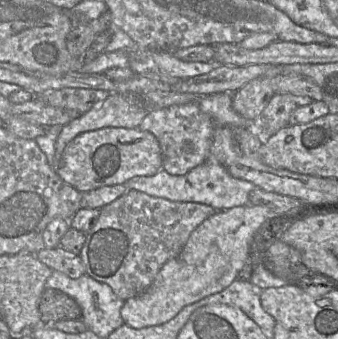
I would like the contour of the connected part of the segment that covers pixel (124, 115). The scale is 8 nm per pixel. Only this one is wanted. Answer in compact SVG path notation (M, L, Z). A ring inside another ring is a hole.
M106 94L98 105L61 127L55 145L55 169L66 145L76 136L104 127L136 128L148 111L139 94Z

